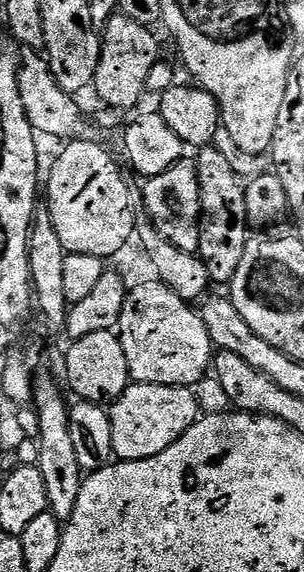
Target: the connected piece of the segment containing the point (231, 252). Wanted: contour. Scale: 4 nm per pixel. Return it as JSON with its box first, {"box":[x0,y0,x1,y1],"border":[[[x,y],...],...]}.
{"box":[195,147,250,284],"border":[[[217,147],[203,148],[195,156],[198,185],[200,186],[200,260],[206,265],[212,283],[231,284],[238,273],[238,264],[242,261],[242,253],[246,253],[246,245],[250,238],[250,228],[246,217],[245,184],[240,183],[240,175],[236,167],[227,158],[225,152]]]}

